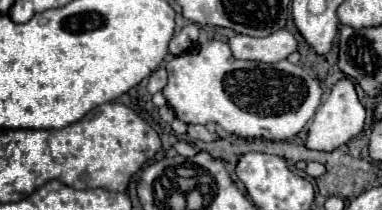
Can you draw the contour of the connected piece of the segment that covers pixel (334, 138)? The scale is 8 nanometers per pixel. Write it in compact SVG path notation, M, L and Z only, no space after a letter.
M342 78L332 92L328 94L326 102L318 108L316 116L312 118L312 122L308 124L308 138L306 138L306 148L310 150L318 150L318 152L334 152L338 146L350 142L352 138L360 136L366 124L366 110L360 104L354 84L348 78Z

